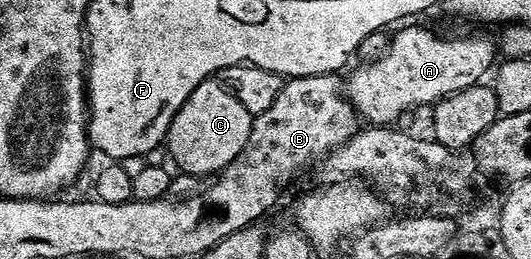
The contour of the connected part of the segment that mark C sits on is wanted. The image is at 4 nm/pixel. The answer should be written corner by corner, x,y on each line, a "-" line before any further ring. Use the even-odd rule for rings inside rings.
202,83
193,93
193,97
185,101
177,117
173,117
173,125
165,140
165,151
171,154
172,161
179,166
178,170
182,174
196,177
218,176
229,164
237,161
245,145
249,145
249,133
255,124
254,118
249,109
241,105
234,90
220,83

